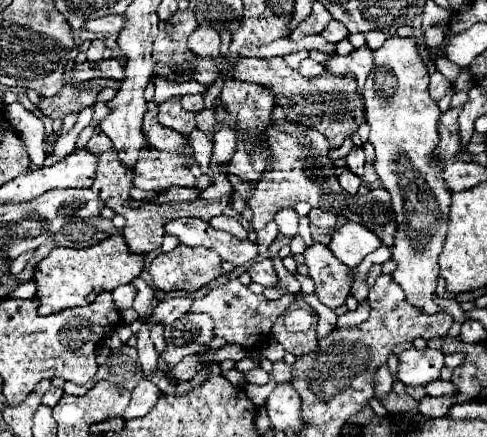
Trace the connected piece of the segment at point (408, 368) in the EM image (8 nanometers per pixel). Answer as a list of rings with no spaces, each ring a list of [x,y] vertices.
[[[406,349],[400,357],[398,379],[408,387],[428,385],[440,377],[440,369],[444,367],[444,353],[438,349]]]

